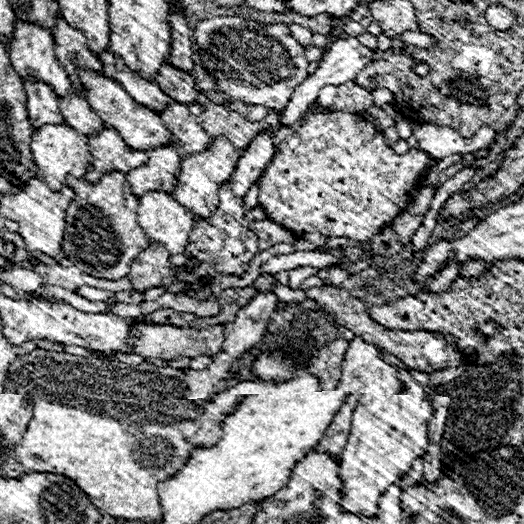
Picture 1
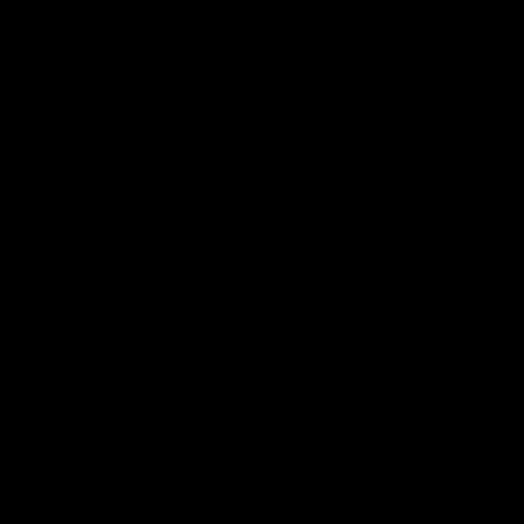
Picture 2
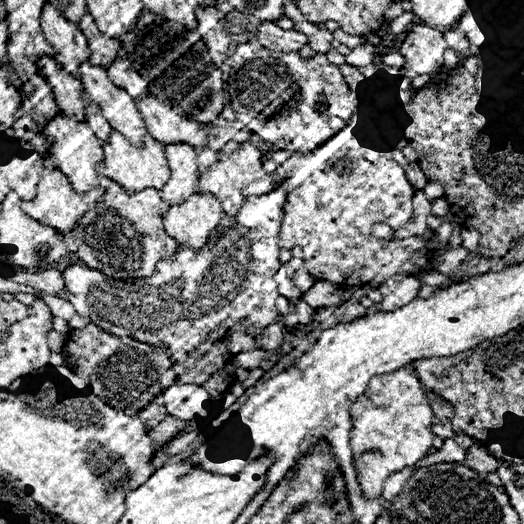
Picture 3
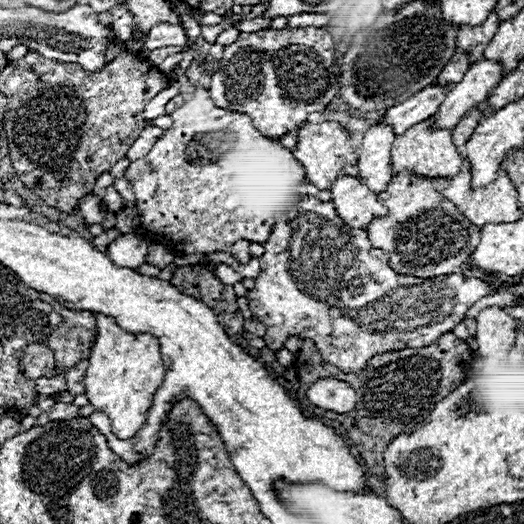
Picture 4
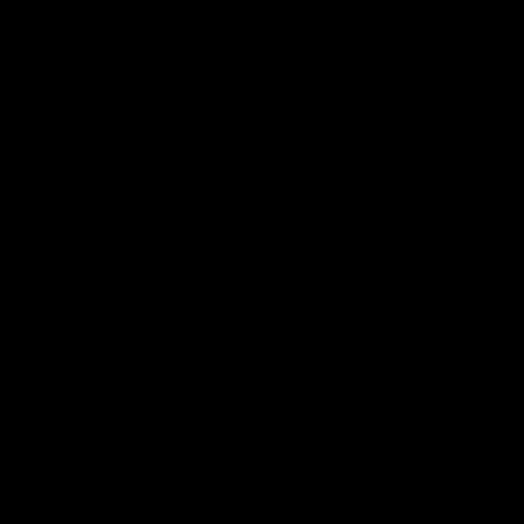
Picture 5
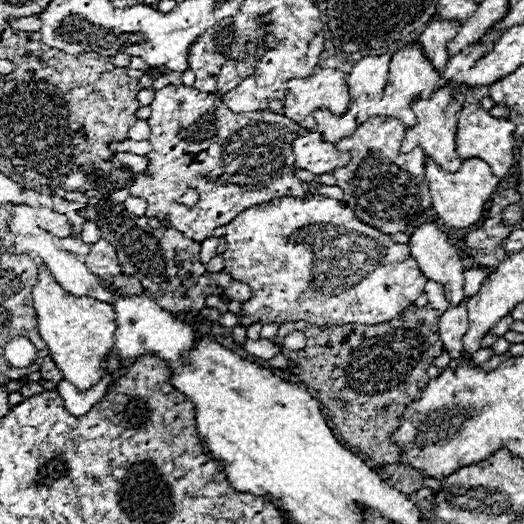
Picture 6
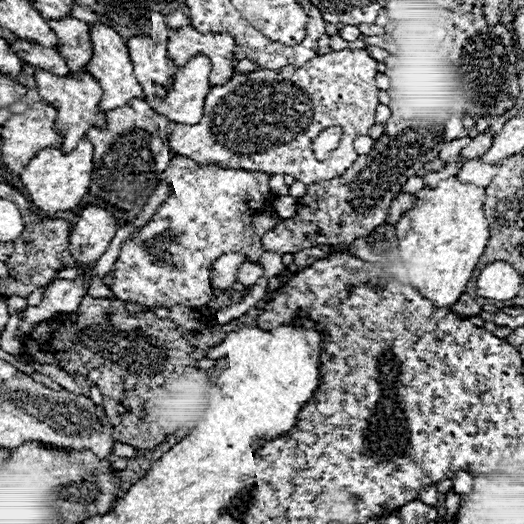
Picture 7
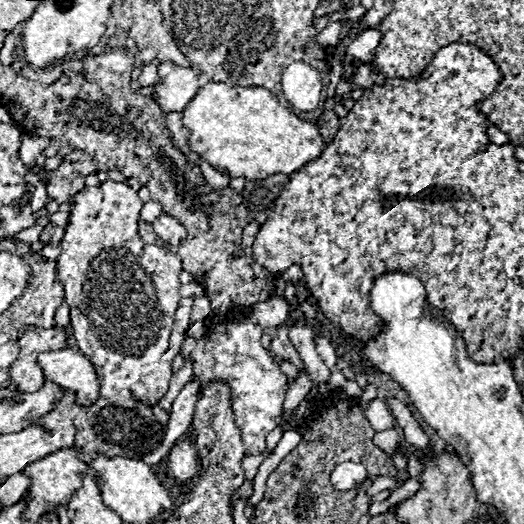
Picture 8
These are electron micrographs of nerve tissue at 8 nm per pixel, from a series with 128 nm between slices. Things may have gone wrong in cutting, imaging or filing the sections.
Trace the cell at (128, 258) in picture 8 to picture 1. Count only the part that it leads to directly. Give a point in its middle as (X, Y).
(336, 177)

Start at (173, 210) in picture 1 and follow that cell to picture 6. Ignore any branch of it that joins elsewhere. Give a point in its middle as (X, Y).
(310, 153)

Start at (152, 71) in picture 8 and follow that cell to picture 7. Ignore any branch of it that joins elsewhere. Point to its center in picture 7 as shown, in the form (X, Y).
(477, 146)

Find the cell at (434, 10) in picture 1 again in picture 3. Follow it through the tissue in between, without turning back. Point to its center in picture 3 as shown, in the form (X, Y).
(497, 169)

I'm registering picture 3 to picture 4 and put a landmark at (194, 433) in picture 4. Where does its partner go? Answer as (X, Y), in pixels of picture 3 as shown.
(321, 454)

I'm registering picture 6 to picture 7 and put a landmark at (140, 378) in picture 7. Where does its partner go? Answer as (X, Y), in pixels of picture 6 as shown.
(387, 384)

